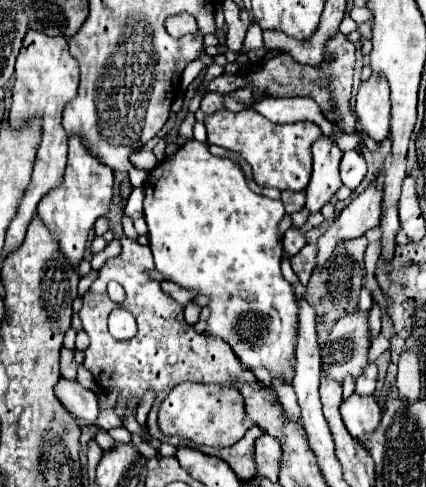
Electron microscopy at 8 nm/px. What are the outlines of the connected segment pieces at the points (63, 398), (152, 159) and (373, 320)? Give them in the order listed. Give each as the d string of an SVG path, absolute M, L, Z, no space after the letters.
M61 377L61 381L55 387L55 395L63 403L71 415L77 413L79 419L87 421L87 425L95 425L99 417L99 405L95 399L95 393L89 389L83 389L77 381L67 381Z
M139 149L139 151L135 151L133 155L131 155L131 163L137 167L137 169L143 169L143 171L153 171L157 165L159 165L159 161L157 161L157 157L153 155L153 151L147 151L147 149Z
M373 303L373 309L369 313L369 339L373 341L381 333L381 311L379 305Z

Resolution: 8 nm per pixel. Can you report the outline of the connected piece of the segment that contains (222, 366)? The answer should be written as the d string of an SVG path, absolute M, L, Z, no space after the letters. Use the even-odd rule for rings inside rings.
M125 235L121 237L121 245L123 245L121 255L105 261L105 265L99 271L99 277L93 281L89 291L83 295L83 307L79 311L79 317L83 321L83 331L91 339L91 345L85 349L83 367L93 373L95 383L101 389L117 393L117 403L115 403L113 411L121 419L125 419L125 413L133 399L139 405L143 401L143 395L149 389L153 389L155 401L147 415L149 435L159 441L167 441L173 447L191 447L191 449L211 455L211 447L199 447L187 439L173 439L173 437L161 435L157 429L157 411L159 411L161 401L169 395L169 391L175 385L179 385L183 381L207 383L207 381L211 381L211 373L233 373L231 367L241 367L241 363L225 341L195 333L193 327L185 323L181 305L161 291L159 281L149 279L149 275L145 271L153 269L153 257L151 257L151 249L147 245L139 245L137 241L127 239ZM109 279L119 281L127 293L125 301L119 305L107 297L105 287L107 287ZM115 307L127 309L137 319L139 333L135 337L131 337L127 341L109 337L107 317Z

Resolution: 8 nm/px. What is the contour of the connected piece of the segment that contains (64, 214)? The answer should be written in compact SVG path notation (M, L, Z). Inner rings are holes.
M71 135L69 139L69 161L63 177L63 187L53 189L51 195L45 195L43 201L37 207L37 217L43 221L43 225L51 231L51 237L57 239L59 249L63 251L63 257L77 267L81 259L85 257L87 247L87 235L95 223L97 217L105 215L109 211L113 197L113 171L93 159L79 137Z

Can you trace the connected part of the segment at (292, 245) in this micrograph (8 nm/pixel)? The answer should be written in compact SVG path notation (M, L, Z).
M289 227L285 237L283 237L283 249L289 253L289 255L295 255L297 251L301 251L303 247L307 245L307 235L299 229L299 227Z

